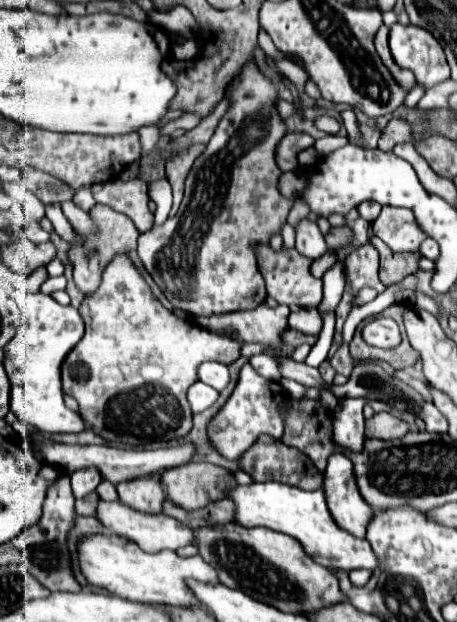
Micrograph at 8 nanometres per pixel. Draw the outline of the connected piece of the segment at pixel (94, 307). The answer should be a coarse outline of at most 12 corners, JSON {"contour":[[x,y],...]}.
{"contour":[[126,255],[62,363],[86,427],[140,447],[192,429],[198,365],[234,337],[180,319]]}

